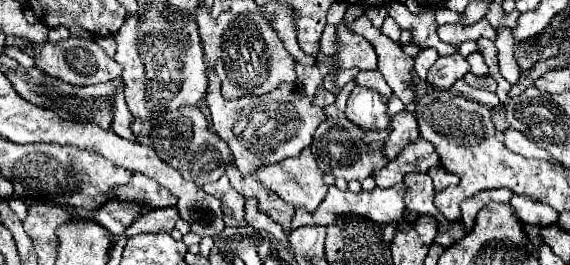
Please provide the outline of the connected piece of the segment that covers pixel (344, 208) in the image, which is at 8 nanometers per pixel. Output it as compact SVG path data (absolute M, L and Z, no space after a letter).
M332 185L328 187L324 200L313 213L305 211L303 207L295 209L295 215L293 215L293 221L291 221L291 231L301 227L301 225L335 225L337 217L345 215L345 213L355 213L355 215L367 217L367 219L377 221L377 223L395 223L395 221L403 219L403 211L405 211L403 185L393 185L393 187L387 187L387 189L375 187L373 191L367 191L367 193L363 193L363 191L361 193L339 191L335 185Z

